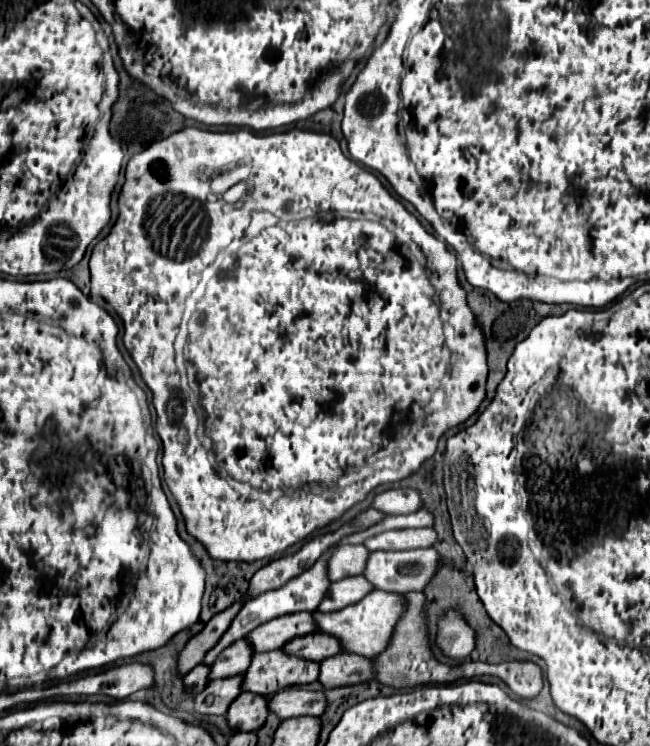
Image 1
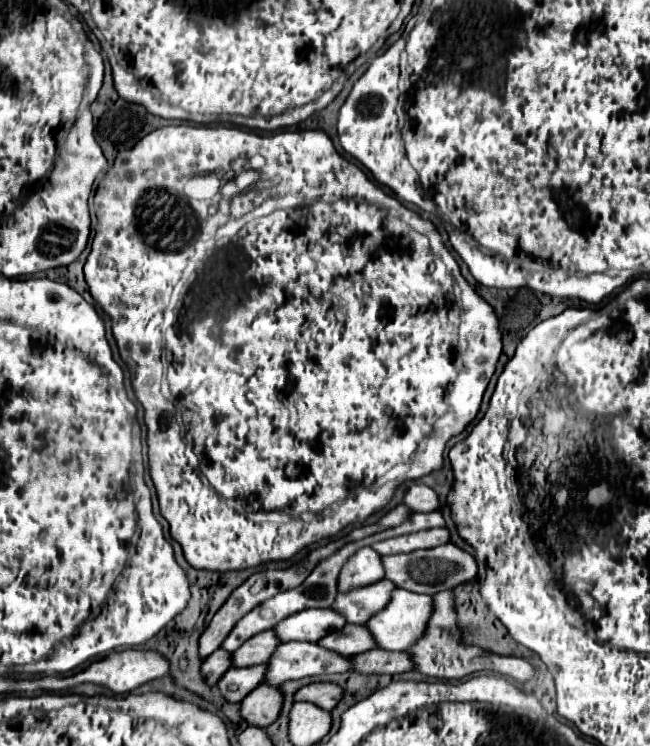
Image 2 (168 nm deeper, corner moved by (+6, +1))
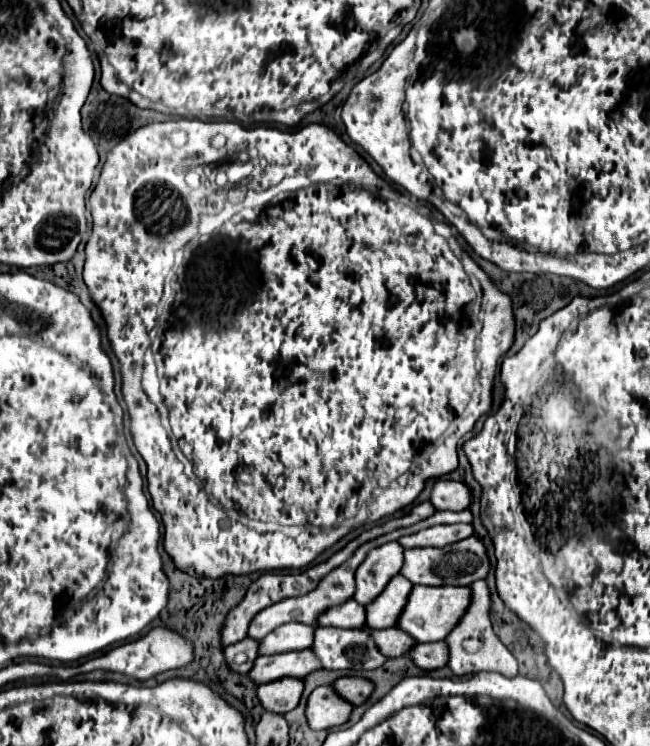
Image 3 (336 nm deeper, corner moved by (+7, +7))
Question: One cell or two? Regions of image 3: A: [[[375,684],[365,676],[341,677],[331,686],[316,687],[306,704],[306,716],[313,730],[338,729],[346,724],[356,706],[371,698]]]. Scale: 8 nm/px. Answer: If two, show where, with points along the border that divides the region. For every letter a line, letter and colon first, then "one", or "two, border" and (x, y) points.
A: two, border (331, 685), (343, 699), (348, 700), (354, 707)

